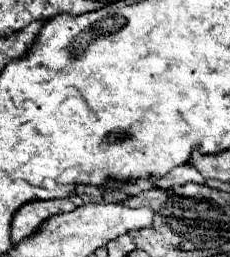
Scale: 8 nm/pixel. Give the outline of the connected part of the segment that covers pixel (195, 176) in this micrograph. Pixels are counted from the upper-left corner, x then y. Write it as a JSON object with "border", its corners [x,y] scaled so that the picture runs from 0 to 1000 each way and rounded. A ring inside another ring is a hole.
{"border":[[[804,634],[804,642],[778,642],[761,650],[717,696],[691,696],[691,704],[665,704],[683,728],[700,735],[735,735],[735,728],[761,728],[761,720],[804,720],[804,712],[891,712],[891,696],[865,681],[865,665],[830,642],[830,634]]]}

